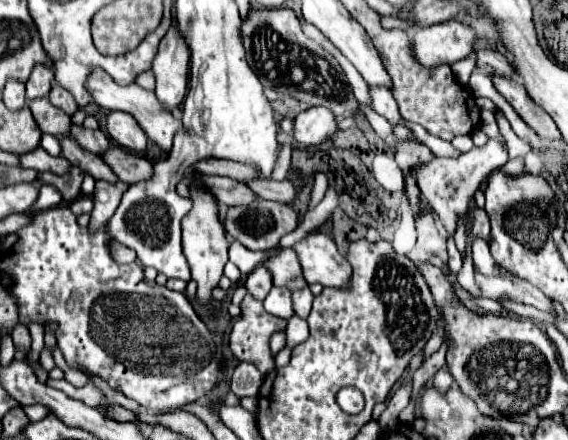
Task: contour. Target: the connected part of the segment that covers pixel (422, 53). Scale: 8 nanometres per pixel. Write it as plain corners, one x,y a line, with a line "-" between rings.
448,20
418,28
412,36
412,46
418,60
430,68
472,56
478,50
478,34
466,22

